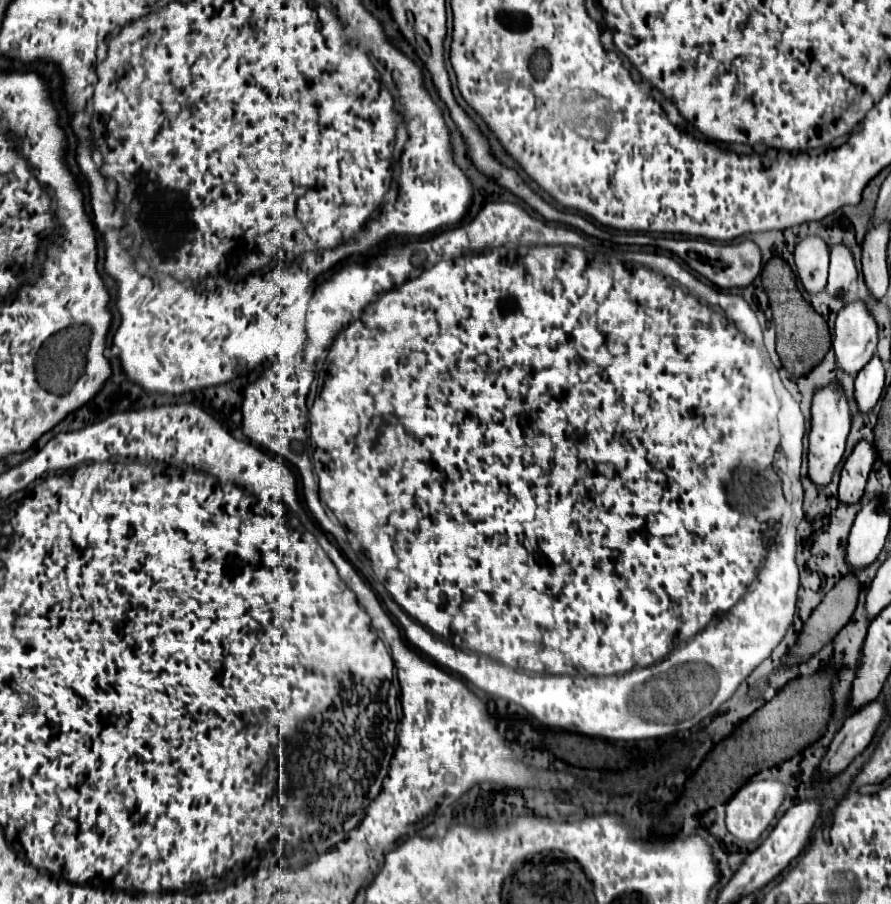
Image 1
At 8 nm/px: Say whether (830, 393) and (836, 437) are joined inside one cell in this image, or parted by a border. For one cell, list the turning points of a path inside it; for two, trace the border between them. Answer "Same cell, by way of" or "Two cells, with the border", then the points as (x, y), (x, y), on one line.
Same cell, by way of (832, 415)

